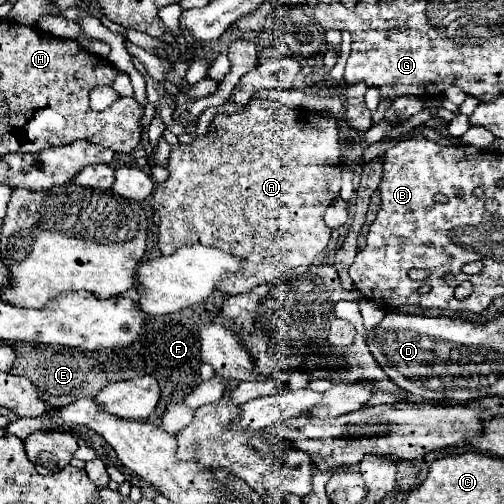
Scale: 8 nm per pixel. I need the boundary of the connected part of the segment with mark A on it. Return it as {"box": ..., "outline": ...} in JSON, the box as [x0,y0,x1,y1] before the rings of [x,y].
{"box":[153,108,341,294],"outline":[[[249,108],[237,112],[237,114],[217,114],[205,136],[199,136],[195,142],[191,144],[175,144],[169,156],[169,178],[157,186],[155,194],[153,194],[153,204],[155,210],[159,212],[159,250],[163,254],[175,254],[179,248],[183,246],[191,246],[191,244],[203,244],[203,246],[215,246],[225,250],[231,256],[241,258],[241,266],[239,272],[235,272],[235,276],[223,276],[223,280],[219,280],[219,290],[223,294],[241,294],[247,292],[255,286],[261,286],[265,282],[271,280],[283,280],[287,278],[287,274],[293,268],[307,268],[313,264],[315,256],[321,254],[327,246],[331,236],[331,228],[323,222],[323,214],[327,210],[327,206],[339,196],[339,184],[341,184],[341,168],[339,164],[327,164],[327,162],[341,162],[341,152],[281,152],[281,146],[277,148],[273,140],[259,140],[257,132],[255,132],[255,140],[249,140],[249,148],[247,148],[247,128],[249,128]]]}

